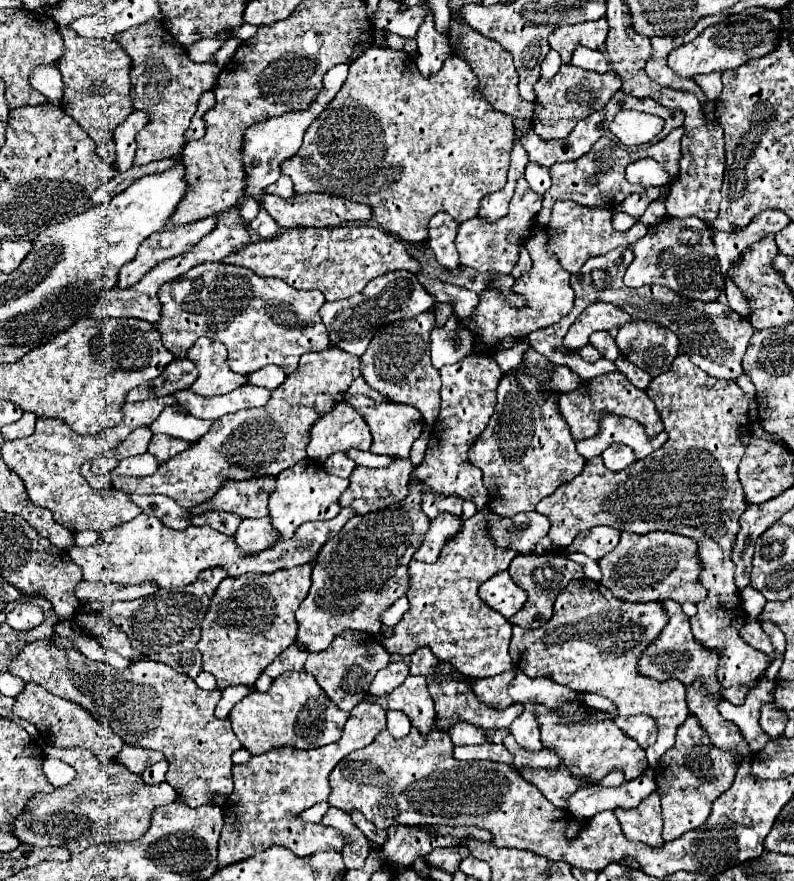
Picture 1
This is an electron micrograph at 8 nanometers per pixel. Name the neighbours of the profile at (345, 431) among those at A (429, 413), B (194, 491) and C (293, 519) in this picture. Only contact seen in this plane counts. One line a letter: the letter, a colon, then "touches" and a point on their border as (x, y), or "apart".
A: apart
B: touches (312, 424)
C: touches (314, 461)

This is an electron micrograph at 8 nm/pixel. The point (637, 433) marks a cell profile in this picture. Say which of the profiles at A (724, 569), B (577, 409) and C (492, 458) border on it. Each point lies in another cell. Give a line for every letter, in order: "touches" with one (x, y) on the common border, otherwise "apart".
A: touches (657, 448)
B: touches (624, 417)
C: touches (577, 450)

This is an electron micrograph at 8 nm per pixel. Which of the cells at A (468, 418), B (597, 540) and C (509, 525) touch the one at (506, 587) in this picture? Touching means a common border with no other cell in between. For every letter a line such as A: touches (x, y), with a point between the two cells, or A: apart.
A: apart
B: apart
C: apart

